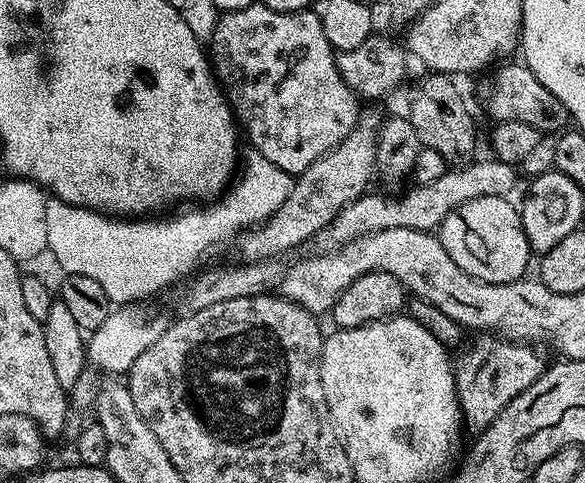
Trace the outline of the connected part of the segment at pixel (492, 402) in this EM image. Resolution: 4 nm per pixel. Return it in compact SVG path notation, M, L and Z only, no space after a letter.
M493 338L482 340L485 341L462 364L456 365L455 375L457 396L461 399L466 419L481 424L480 426L488 426L516 396L523 394L527 386L540 378L543 363L541 364L540 358L533 353L536 351L519 342L498 342Z

